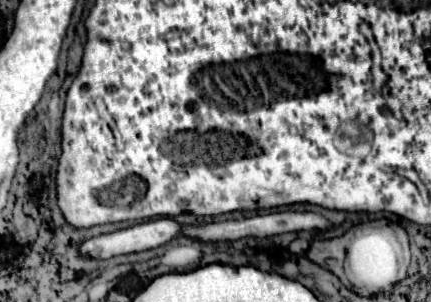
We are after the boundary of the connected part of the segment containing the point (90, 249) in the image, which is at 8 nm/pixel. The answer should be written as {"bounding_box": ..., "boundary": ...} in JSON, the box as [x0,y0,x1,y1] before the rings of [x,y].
{"bounding_box":[81,217,183,259],"boundary":[[[169,217],[145,221],[139,225],[127,227],[127,229],[119,229],[107,235],[87,239],[81,245],[81,253],[91,259],[109,259],[109,257],[123,255],[123,253],[147,251],[181,235],[181,229],[183,225]]]}

